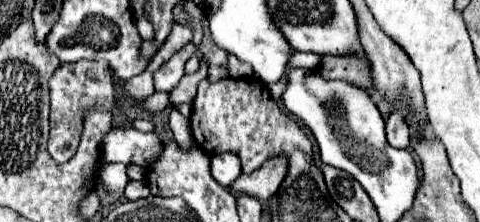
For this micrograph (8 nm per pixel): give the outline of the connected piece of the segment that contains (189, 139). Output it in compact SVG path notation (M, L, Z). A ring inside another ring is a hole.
M172 109L172 113L170 113L170 129L174 133L174 139L178 139L178 143L182 147L194 143L194 137L192 137L192 131L190 131L190 123L178 109Z

